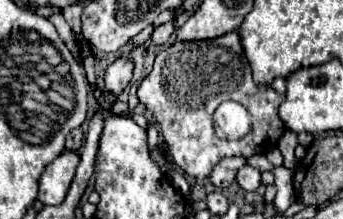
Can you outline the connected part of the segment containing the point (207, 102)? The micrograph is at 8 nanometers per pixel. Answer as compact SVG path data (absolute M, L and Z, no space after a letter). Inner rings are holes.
M238 32L214 40L176 42L162 50L154 60L152 72L142 80L138 98L160 124L176 166L194 178L208 178L214 166L224 158L266 154L284 132L284 124L278 118L278 106L284 96L272 90L270 84L256 84L252 80L252 68ZM224 100L236 100L252 116L250 132L236 142L220 140L212 128L212 114Z

